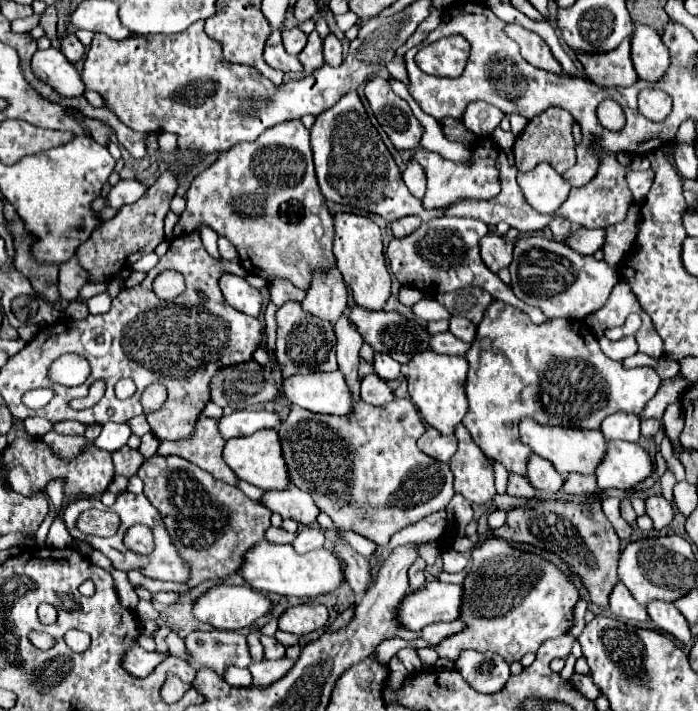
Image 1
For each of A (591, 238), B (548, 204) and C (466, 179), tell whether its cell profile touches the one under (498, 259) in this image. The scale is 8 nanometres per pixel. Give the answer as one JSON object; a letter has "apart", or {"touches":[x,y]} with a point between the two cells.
{"A":"apart","B":"apart","C":"apart"}

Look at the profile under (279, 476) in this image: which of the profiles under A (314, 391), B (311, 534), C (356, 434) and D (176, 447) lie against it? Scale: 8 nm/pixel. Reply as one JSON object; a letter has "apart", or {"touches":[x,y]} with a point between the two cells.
{"A":"apart","B":"apart","C":{"touches":[283,457]},"D":{"touches":[226,463]}}

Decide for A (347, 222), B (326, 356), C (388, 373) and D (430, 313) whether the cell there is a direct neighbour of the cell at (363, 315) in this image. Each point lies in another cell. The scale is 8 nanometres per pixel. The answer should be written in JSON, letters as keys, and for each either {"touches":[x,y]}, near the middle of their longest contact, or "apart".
{"A":{"touches":[368,309]},"B":"apart","C":{"touches":[390,356]},"D":{"touches":[420,318]}}

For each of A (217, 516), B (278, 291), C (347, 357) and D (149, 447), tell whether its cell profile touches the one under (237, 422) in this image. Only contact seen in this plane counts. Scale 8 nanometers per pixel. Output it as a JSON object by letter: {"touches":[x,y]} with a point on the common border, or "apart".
{"A":"apart","B":"apart","C":"apart","D":"apart"}

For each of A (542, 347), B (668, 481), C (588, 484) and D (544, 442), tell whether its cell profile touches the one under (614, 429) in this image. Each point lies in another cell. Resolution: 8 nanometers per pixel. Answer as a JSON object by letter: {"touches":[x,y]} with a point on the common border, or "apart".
{"A":{"touches":[614,412]},"B":"apart","C":"apart","D":{"touches":[602,434]}}

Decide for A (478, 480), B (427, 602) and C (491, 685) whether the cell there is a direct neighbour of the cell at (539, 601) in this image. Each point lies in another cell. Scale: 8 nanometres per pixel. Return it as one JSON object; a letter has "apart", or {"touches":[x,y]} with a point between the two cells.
{"A":"apart","B":{"touches":[461,601]},"C":{"touches":[483,651]}}

